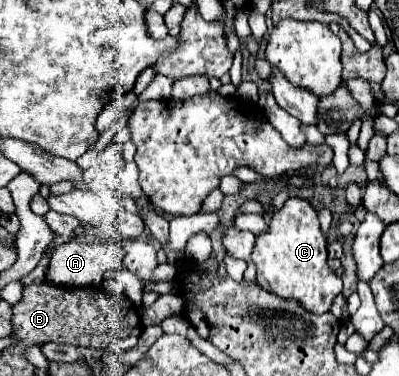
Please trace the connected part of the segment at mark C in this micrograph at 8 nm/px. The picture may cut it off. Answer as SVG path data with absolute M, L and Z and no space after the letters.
M288 199L270 219L270 231L256 237L252 261L256 263L256 283L262 289L282 297L294 299L310 313L330 311L334 299L342 293L342 279L326 263L326 239L320 231L316 209L302 199Z

